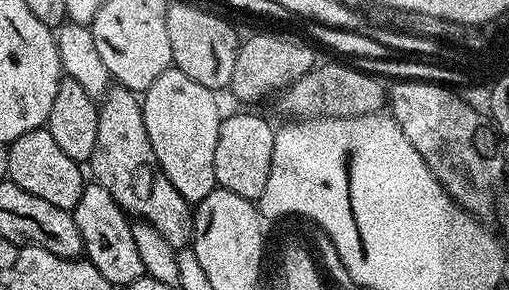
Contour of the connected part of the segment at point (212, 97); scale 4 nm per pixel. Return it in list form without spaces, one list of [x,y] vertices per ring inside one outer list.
[[[174,67],[160,74],[142,98],[144,124],[157,164],[167,174],[171,185],[191,205],[199,203],[216,187],[215,148],[223,118],[217,98],[216,92]]]

